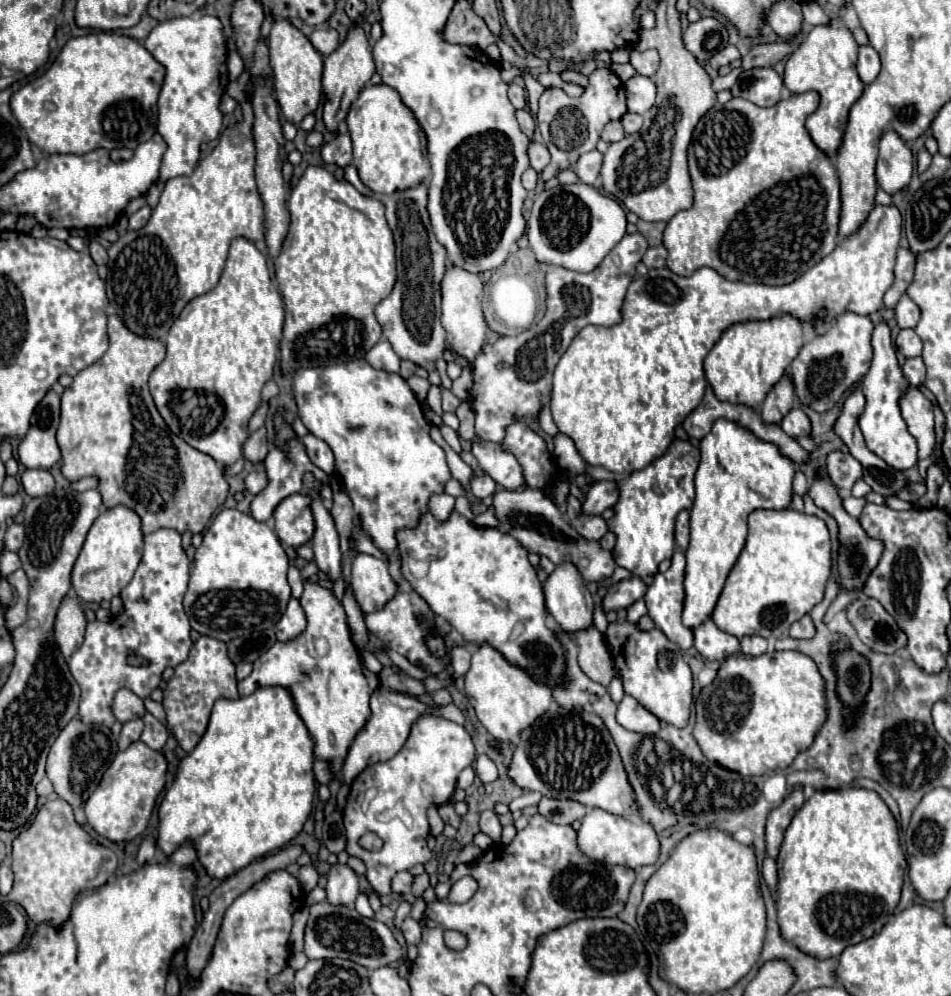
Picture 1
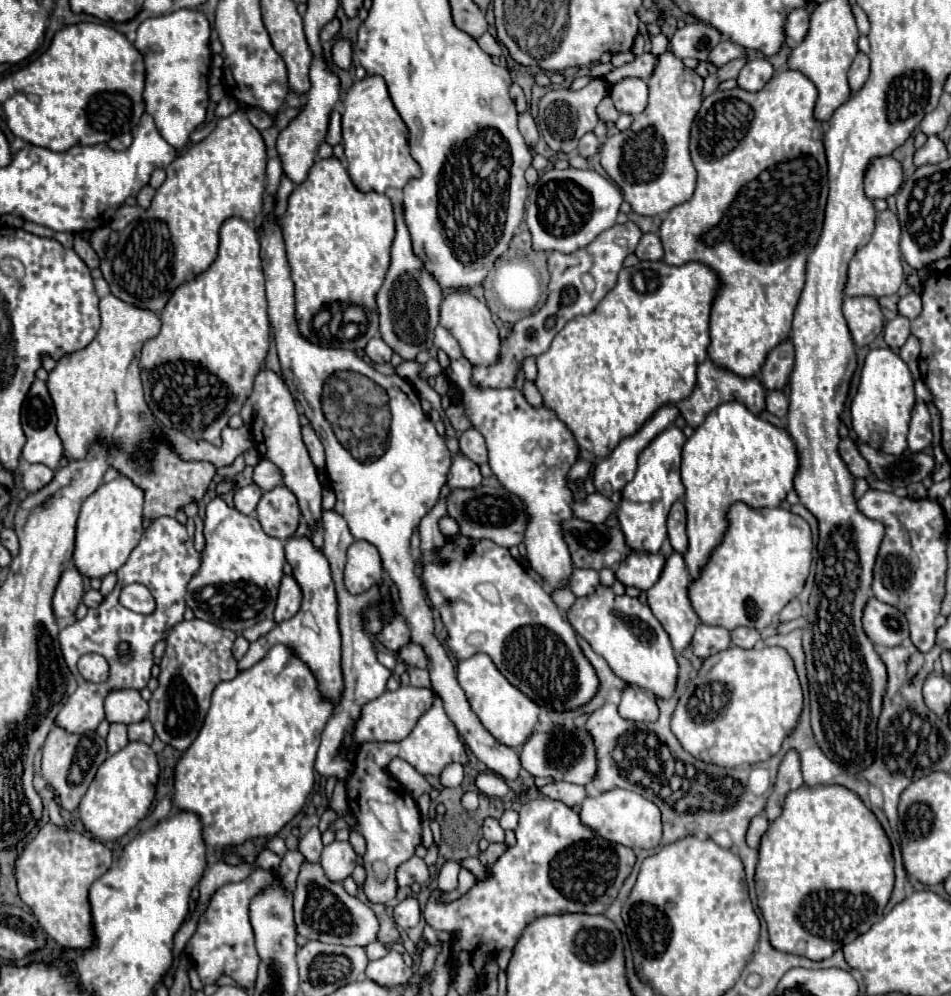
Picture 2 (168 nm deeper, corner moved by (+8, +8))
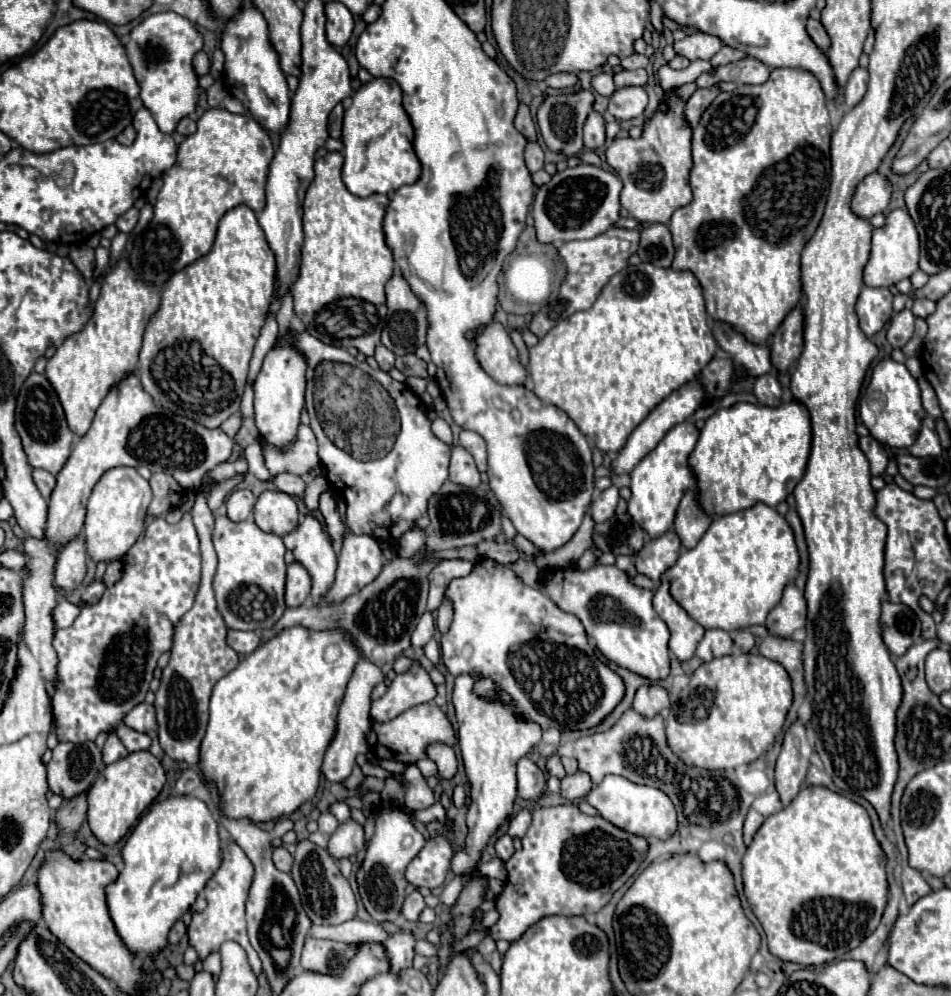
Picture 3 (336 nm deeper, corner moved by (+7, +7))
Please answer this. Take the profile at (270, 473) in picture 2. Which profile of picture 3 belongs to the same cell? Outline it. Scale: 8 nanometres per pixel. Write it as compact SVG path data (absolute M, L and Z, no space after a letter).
M278 474L274 476L274 484L278 490L290 494L290 496L302 496L306 492L306 484L296 474Z

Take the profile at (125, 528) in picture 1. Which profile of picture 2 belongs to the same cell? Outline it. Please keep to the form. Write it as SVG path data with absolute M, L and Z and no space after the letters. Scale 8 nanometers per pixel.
M123 475L103 483L91 497L87 497L77 521L77 541L73 553L75 569L89 579L103 579L105 575L119 571L143 535L141 509L143 491Z

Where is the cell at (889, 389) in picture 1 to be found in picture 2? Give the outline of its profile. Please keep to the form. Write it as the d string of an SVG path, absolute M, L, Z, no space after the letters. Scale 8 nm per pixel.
M889 347L871 349L865 357L859 387L851 401L851 427L857 437L873 449L881 449L883 453L891 455L901 455L907 449L907 425L911 419L913 405L913 379L905 361Z

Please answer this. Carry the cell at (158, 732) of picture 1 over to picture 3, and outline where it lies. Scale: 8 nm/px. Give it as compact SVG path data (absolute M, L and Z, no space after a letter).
M118 726L114 730L114 734L124 742L128 752L138 752L138 750L148 750L150 748L150 736L142 734L142 732L136 732L128 726Z

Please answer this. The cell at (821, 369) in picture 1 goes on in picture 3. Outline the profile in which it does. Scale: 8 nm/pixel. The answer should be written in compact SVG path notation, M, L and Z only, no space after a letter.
M864 286L856 304L856 314L860 318L860 328L866 336L874 336L892 316L894 294L888 288Z

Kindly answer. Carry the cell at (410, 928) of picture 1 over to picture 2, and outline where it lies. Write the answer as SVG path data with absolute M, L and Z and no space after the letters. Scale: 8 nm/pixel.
M411 897L403 899L395 911L393 911L393 919L395 923L401 927L401 929L409 929L409 927L415 927L421 919L421 909L419 909L419 903Z

